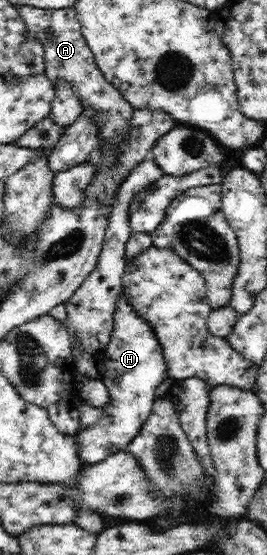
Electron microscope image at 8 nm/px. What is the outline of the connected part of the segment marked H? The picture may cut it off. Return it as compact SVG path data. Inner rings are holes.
M124 293L119 297L111 339L101 358L104 360L103 379L109 390L109 401L102 407L100 418L86 428L80 427L75 435L78 456L83 464L93 464L125 447L139 435L143 423L152 412L155 391L159 384L168 377L166 363L160 343L148 321L141 320L135 309L130 307Z

